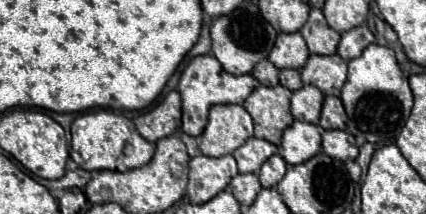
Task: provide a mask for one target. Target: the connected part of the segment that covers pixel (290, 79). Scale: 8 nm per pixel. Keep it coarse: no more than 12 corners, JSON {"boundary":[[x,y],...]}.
{"boundary":[[294,69],[280,71],[280,85],[290,91],[302,87],[300,73]]}

